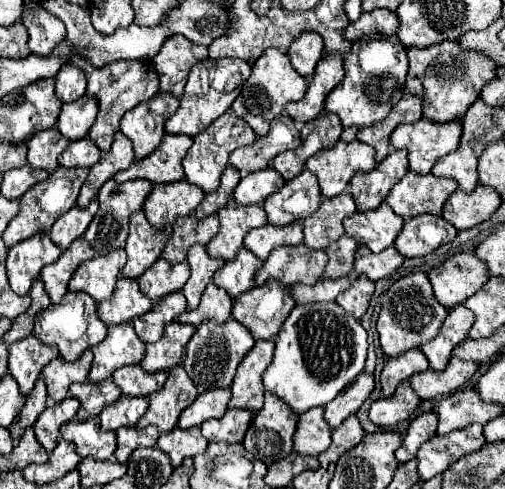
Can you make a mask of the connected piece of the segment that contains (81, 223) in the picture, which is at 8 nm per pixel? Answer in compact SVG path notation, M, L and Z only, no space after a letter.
M93 199L93 201L89 203L89 207L85 207L85 209L73 207L73 209L67 211L65 215L61 215L61 217L53 223L53 227L51 227L51 231L49 231L51 241L55 241L55 243L65 251L77 237L81 237L81 235L85 233L87 225L91 223L91 219L93 219L93 215L95 215L97 209L99 209L99 201Z

